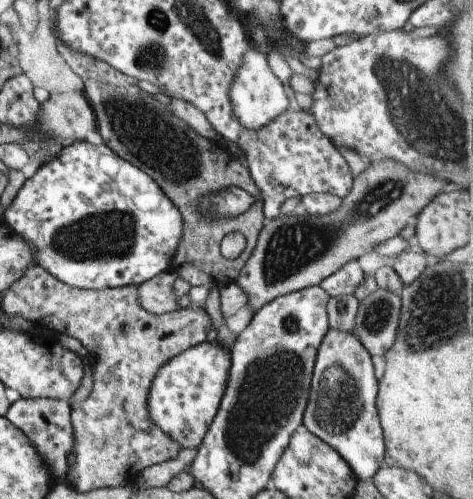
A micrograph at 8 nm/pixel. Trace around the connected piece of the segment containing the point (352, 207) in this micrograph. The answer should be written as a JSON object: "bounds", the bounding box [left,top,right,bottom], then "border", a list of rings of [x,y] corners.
{"bounds":[236,159,448,312],"border":[[[386,159],[365,163],[365,169],[353,178],[348,194],[341,198],[337,209],[330,214],[310,216],[301,213],[284,216],[277,214],[275,219],[263,223],[253,251],[246,259],[236,284],[245,290],[247,304],[250,304],[255,312],[278,295],[318,285],[318,281],[336,272],[342,265],[356,261],[362,254],[375,252],[378,243],[398,235],[408,224],[410,217],[416,217],[432,199],[443,193],[445,185],[448,184],[443,178],[430,173],[415,173],[407,169],[407,166],[400,165],[398,161]]]}

